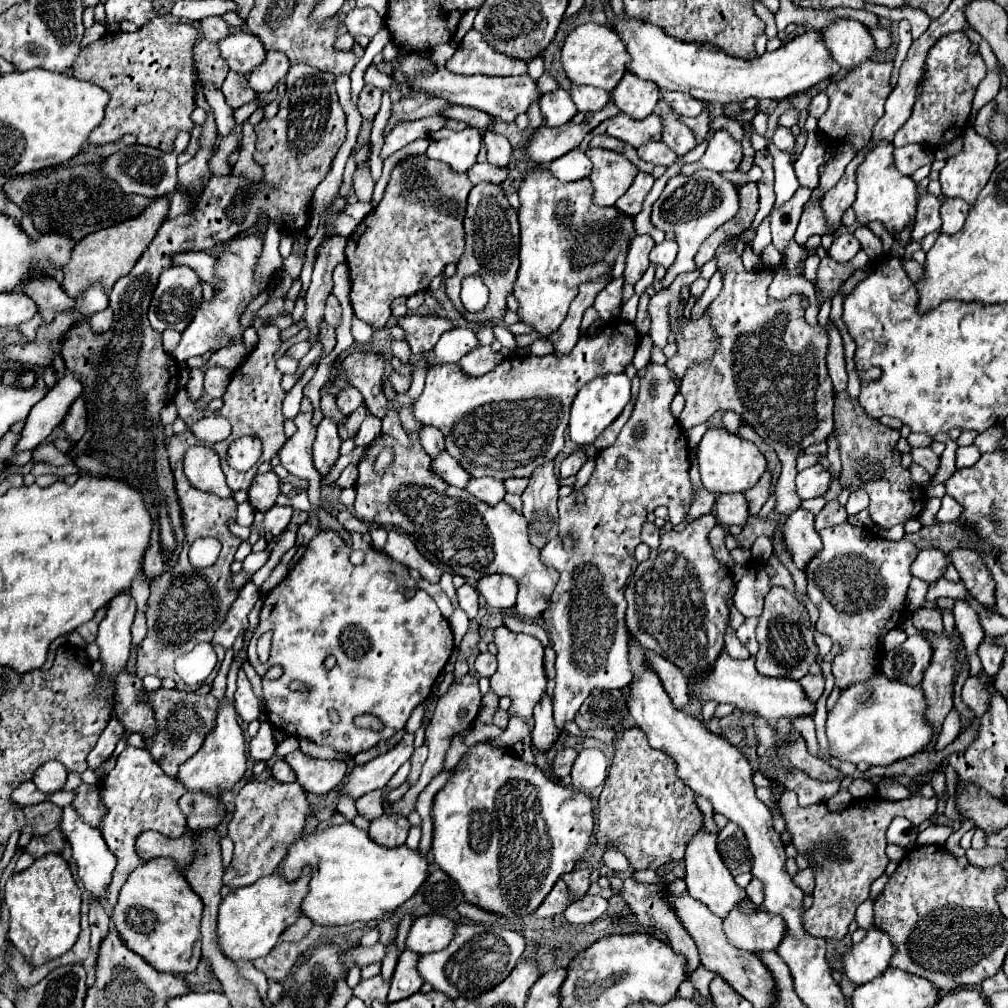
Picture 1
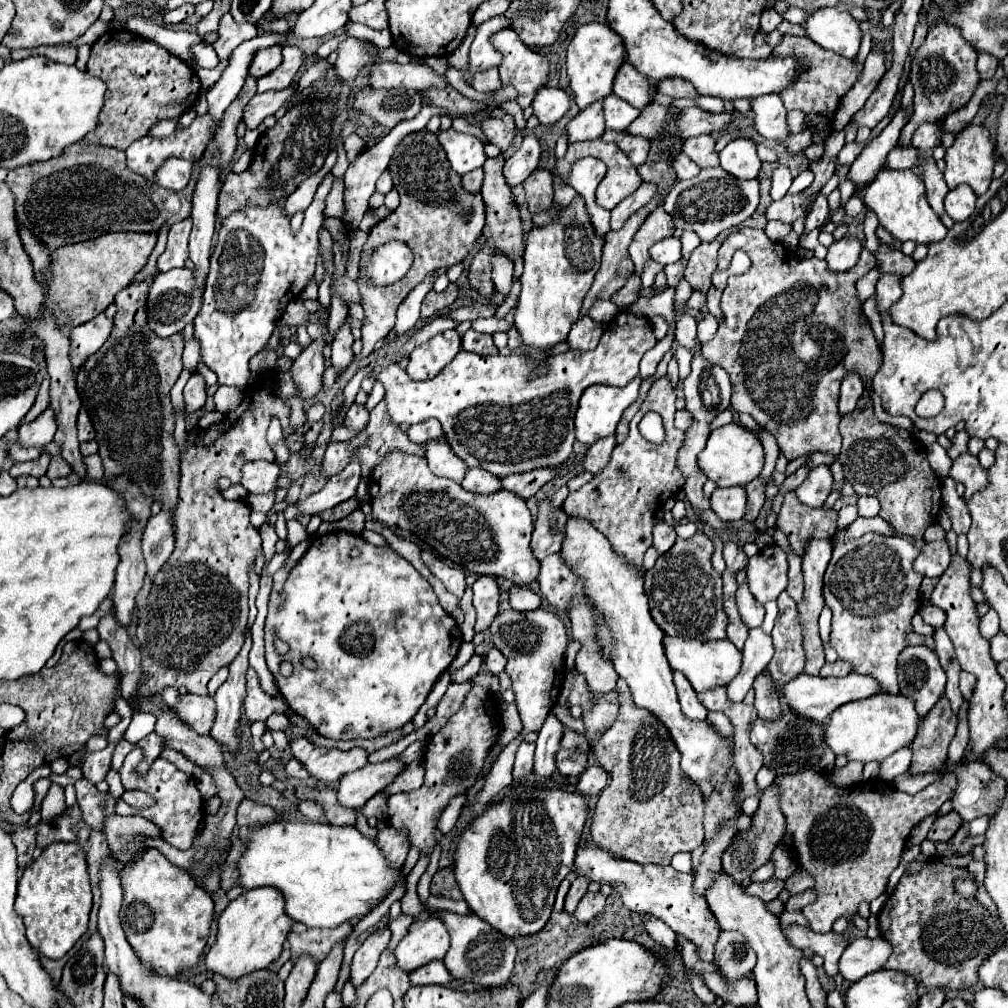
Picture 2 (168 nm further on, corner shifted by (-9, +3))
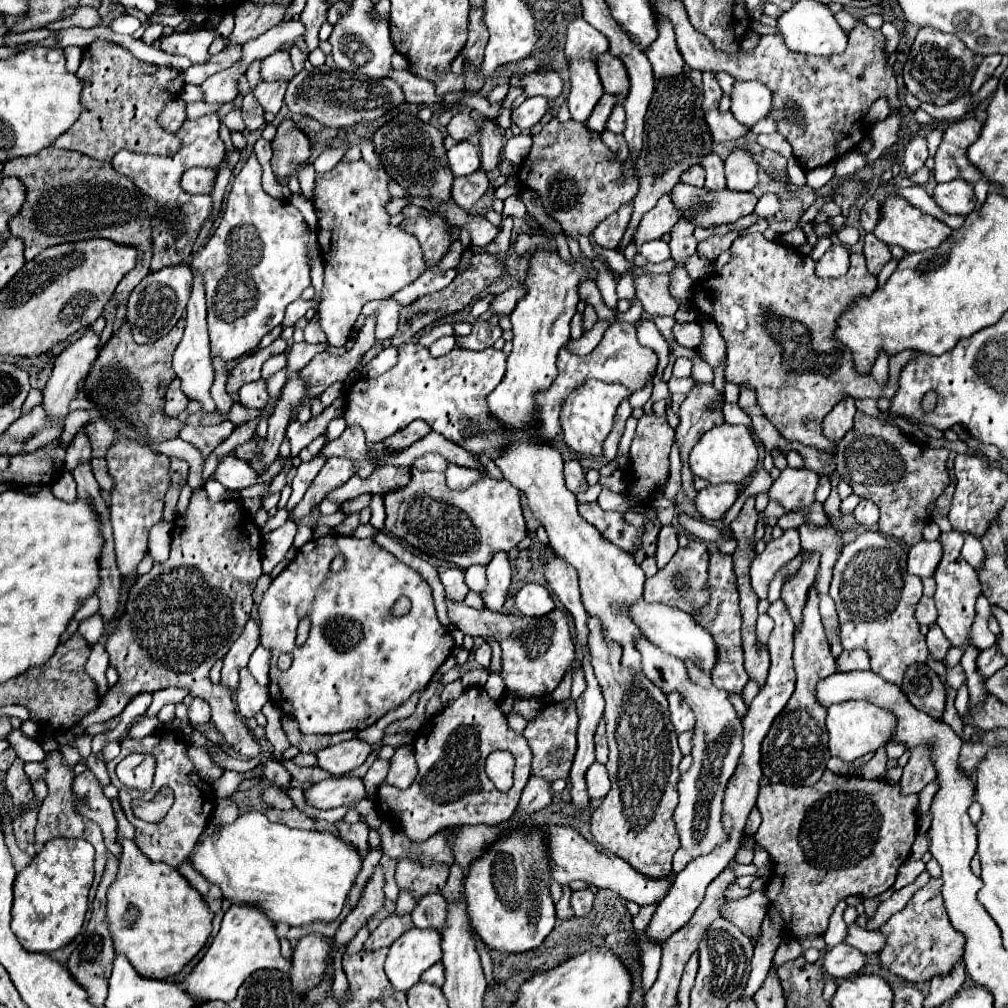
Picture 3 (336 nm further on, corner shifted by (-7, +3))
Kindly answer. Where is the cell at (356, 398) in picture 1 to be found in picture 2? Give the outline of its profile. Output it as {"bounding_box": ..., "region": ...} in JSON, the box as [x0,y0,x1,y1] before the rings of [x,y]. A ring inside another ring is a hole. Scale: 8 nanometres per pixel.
{"bounding_box":[344,405,368,431],"region":[[[352,405],[350,411],[346,413],[346,419],[344,419],[346,427],[354,429],[354,431],[362,431],[368,423],[368,409],[364,405]]]}

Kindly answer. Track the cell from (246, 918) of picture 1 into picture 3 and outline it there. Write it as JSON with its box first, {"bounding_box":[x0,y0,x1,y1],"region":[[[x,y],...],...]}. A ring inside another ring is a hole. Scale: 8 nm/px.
{"bounding_box":[186,905,290,1001],"region":[[[232,905],[222,919],[220,931],[214,937],[212,945],[208,947],[202,961],[196,965],[196,969],[186,979],[186,991],[196,999],[204,997],[220,999],[220,1001],[232,1001],[236,997],[238,987],[244,983],[248,975],[252,975],[258,969],[278,969],[288,973],[290,961],[286,961],[280,955],[280,941],[276,937],[274,923],[264,915],[264,909],[260,905]]]}

